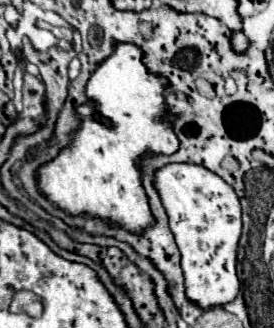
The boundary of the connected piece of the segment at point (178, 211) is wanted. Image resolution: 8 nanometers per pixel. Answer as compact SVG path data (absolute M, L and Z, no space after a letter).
M171 163L155 173L155 187L169 215L169 227L181 251L185 295L201 309L229 303L241 287L237 279L237 249L241 237L241 203L219 175L201 165Z

